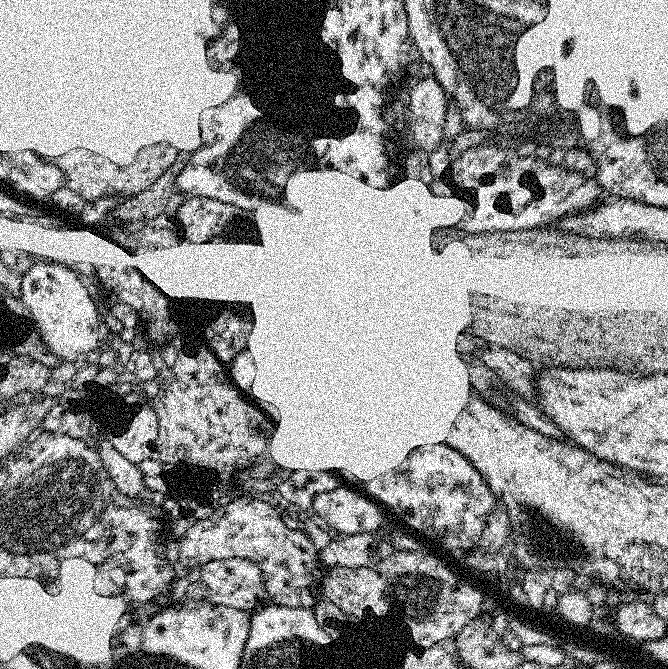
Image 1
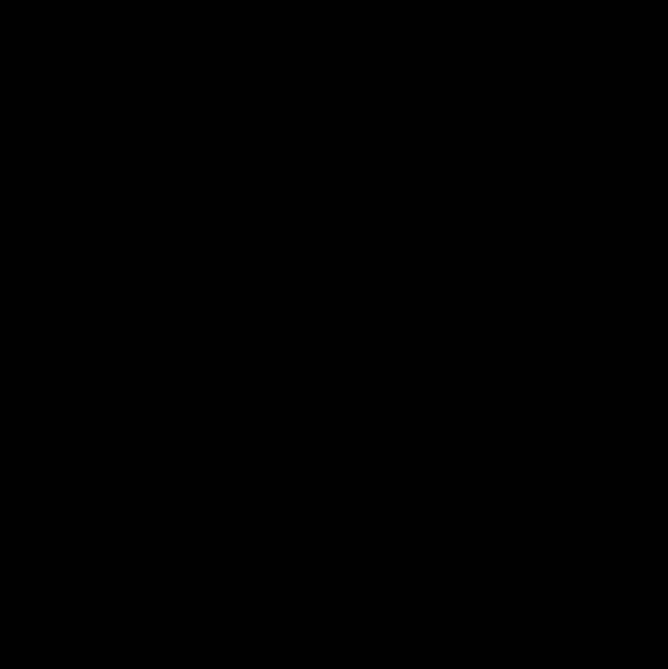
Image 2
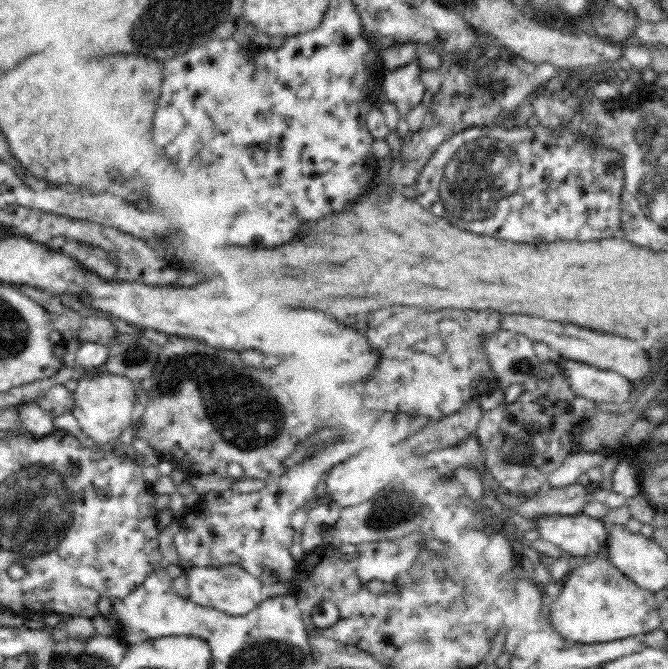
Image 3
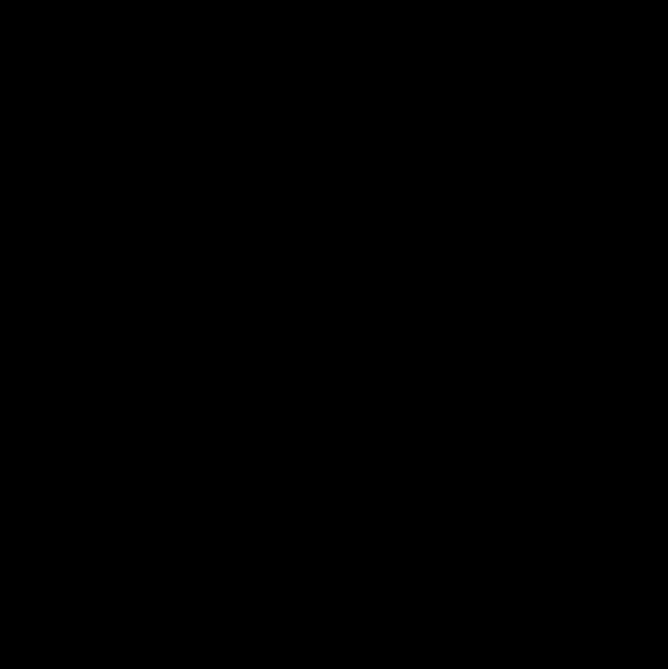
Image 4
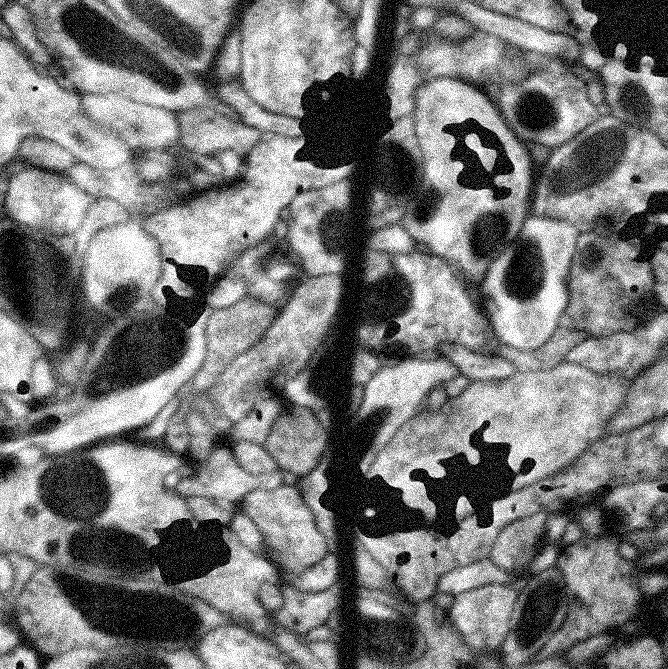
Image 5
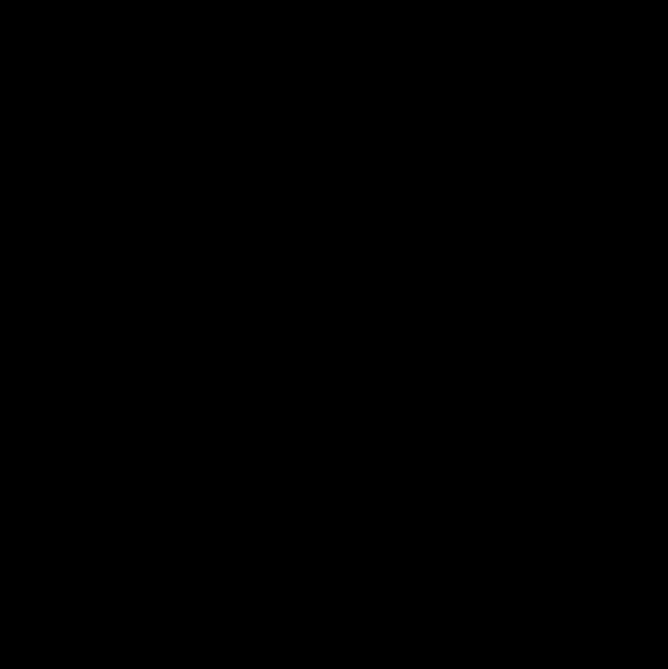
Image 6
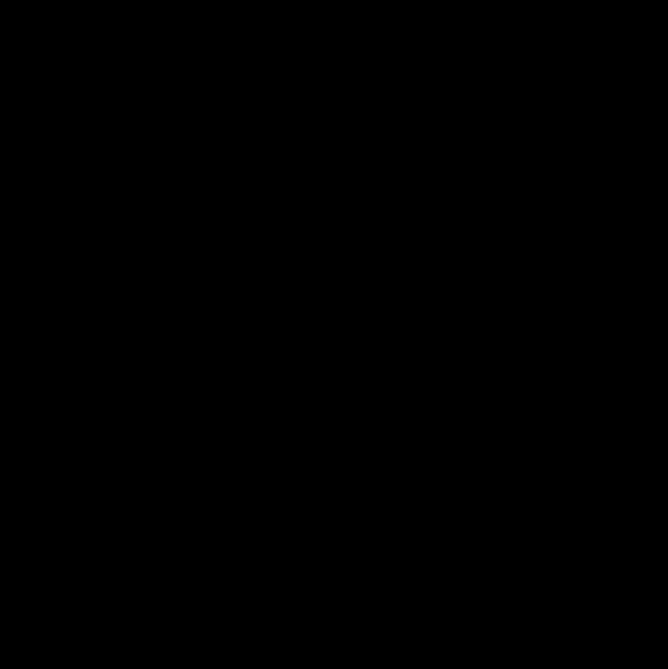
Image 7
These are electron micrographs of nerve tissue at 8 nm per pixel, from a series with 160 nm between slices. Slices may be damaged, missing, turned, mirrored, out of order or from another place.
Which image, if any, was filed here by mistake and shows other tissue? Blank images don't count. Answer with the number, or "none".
5

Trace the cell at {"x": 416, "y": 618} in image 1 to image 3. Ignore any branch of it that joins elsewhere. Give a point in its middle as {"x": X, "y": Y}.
{"x": 383, "y": 561}

